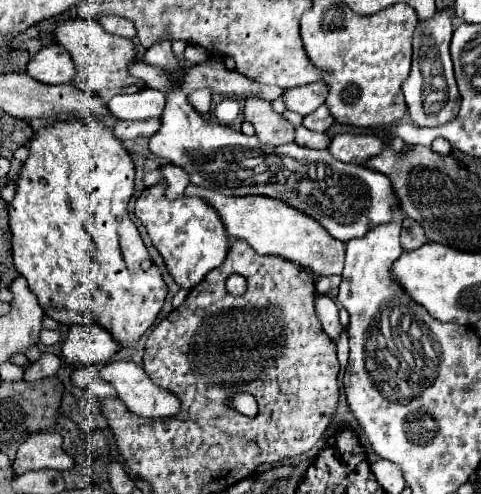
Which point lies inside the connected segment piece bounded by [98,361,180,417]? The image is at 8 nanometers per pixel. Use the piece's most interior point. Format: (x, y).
(131, 383)

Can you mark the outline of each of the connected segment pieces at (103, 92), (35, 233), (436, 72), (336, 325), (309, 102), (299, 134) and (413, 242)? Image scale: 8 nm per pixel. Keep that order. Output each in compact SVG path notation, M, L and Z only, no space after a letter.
M76 19L76 21L64 21L56 27L54 31L56 41L66 47L74 59L76 65L76 87L80 87L82 91L100 95L100 99L104 103L108 103L112 97L122 95L122 93L138 93L142 89L146 89L148 85L142 79L136 79L134 75L130 75L128 67L130 63L138 61L136 57L136 47L132 43L132 39L126 37L116 37L108 31L102 29L102 25L94 19Z
M96 117L56 121L36 131L28 149L30 155L22 163L16 181L16 195L8 205L14 267L26 277L44 315L68 327L74 323L98 323L110 331L120 345L136 343L162 309L166 285L158 267L150 261L128 213L136 177L130 153L124 143L108 131L106 123Z
M438 9L432 19L418 21L414 31L414 55L408 79L402 83L402 91L408 103L408 113L416 127L438 127L456 117L460 107L458 87L454 81L452 59L450 59L450 39L452 39L452 17L448 9Z
M314 293L314 303L316 303L316 315L322 323L322 329L326 331L326 335L330 339L336 339L342 331L342 325L338 321L338 307L336 303L328 297L328 295L322 295L322 293Z
M318 81L318 83L306 85L306 87L288 89L282 99L290 111L308 115L326 101L326 95L328 95L328 85L324 81Z
M298 125L296 127L296 143L310 147L310 149L328 149L330 137L326 133L316 133L316 131L306 129L304 125Z
M406 217L404 223L402 223L402 237L400 237L400 241L402 241L404 249L416 249L416 247L422 247L428 239L426 239L424 229L420 227L420 223L416 223L414 219Z

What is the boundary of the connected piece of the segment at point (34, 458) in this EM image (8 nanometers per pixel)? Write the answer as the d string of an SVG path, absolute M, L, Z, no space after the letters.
M32 433L20 447L16 461L12 465L14 473L22 475L36 469L54 469L57 471L71 469L73 459L60 449L58 433Z

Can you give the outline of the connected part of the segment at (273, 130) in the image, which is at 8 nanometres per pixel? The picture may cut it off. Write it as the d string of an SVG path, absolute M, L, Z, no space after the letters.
M248 95L244 103L244 119L254 125L256 137L264 145L286 145L294 141L294 125L274 113L272 101L264 101L258 95Z

